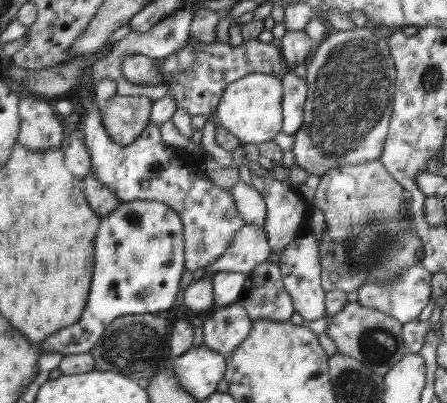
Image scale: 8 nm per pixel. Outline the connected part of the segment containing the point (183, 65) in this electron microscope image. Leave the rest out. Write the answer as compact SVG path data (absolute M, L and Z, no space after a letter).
M191 34L187 43L176 52L157 59L157 69L161 72L162 85L168 86L168 96L174 99L176 109L183 108L191 117L198 114L210 115L220 106L225 89L236 80L253 72L278 75L282 70L282 58L276 46L259 39L244 41L238 46L229 42L199 41Z

